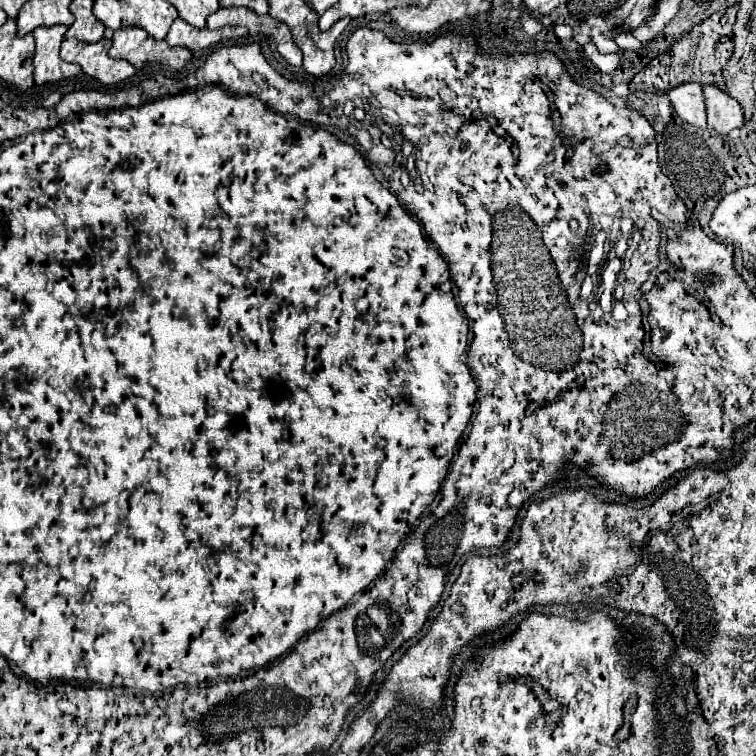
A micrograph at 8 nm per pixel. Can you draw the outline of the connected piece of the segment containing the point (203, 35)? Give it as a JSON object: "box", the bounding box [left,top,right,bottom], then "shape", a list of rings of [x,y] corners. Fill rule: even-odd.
{"box":[166,18,238,52],"shape":[[[176,18],[170,26],[170,32],[166,36],[166,42],[170,46],[184,46],[184,48],[190,48],[192,52],[194,50],[202,50],[202,48],[208,48],[212,44],[218,44],[220,40],[224,38],[234,38],[238,32],[236,28],[224,28],[224,30],[208,30],[208,28],[194,28],[194,26],[188,26],[184,20]]]}

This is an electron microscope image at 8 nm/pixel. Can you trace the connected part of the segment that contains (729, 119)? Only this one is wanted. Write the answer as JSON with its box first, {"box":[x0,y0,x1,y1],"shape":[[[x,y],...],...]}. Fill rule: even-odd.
{"box":[704,86,744,134],"shape":[[[704,86],[704,96],[708,108],[708,128],[714,128],[718,134],[728,134],[730,130],[742,126],[744,116],[736,98],[718,86]]]}

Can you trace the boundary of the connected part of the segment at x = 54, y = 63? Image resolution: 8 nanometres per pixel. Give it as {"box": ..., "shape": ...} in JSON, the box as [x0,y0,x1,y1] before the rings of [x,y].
{"box":[32,26,82,84],"shape":[[[38,26],[32,34],[36,38],[36,54],[34,54],[34,80],[36,84],[56,82],[82,72],[79,65],[66,63],[60,58],[60,44],[66,34],[66,26]]]}

